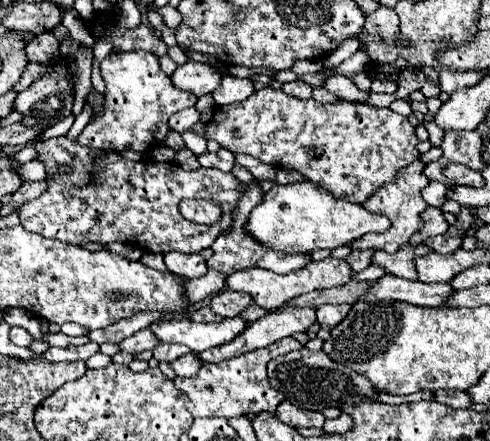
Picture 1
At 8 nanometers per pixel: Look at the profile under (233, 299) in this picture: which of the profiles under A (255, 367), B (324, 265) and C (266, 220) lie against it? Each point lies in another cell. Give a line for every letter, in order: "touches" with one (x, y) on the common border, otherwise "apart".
A: apart
B: touches (242, 291)
C: apart

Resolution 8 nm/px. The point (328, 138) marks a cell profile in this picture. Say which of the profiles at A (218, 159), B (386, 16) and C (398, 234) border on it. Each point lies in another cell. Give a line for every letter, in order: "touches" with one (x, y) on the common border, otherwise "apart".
A: touches (227, 149)
B: apart
C: touches (389, 181)

